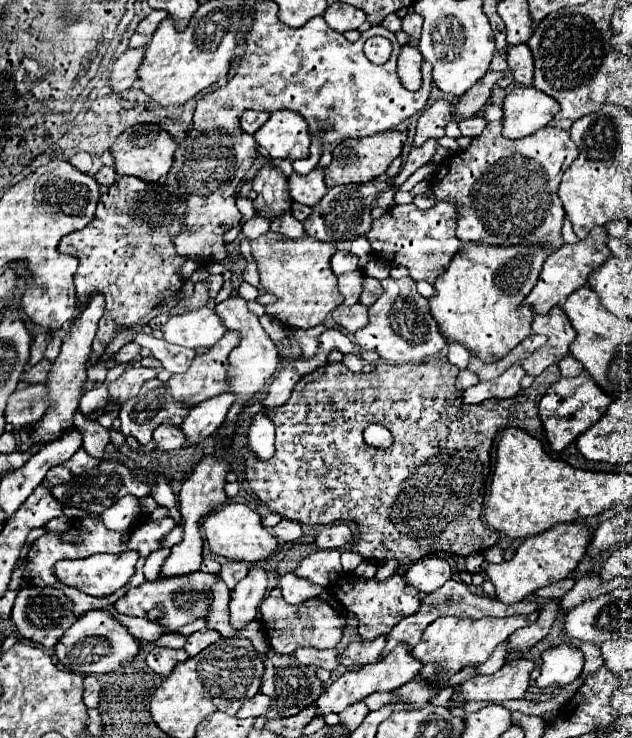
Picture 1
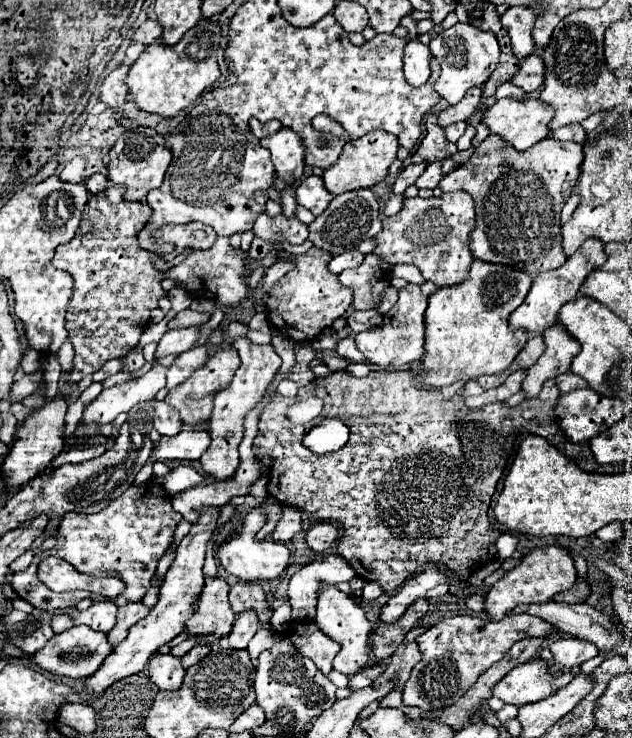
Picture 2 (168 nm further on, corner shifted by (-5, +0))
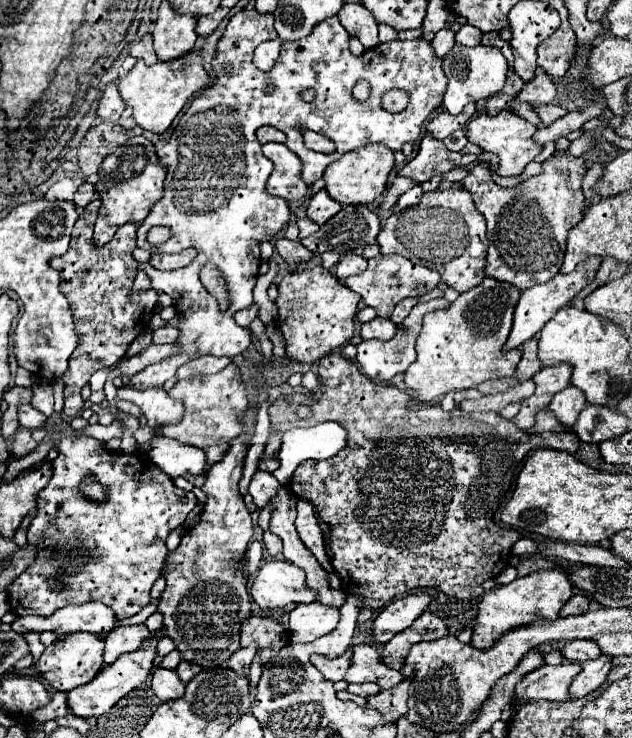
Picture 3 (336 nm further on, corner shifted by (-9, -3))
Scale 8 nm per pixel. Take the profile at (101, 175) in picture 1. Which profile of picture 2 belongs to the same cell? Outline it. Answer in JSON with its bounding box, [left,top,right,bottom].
[85,173,111,195]

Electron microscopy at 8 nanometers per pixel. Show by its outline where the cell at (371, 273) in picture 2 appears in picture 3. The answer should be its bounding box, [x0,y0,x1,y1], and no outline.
[345,254,439,318]

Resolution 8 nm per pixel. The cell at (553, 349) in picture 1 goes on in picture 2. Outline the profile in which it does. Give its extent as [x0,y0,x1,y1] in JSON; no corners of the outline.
[523,325,579,399]

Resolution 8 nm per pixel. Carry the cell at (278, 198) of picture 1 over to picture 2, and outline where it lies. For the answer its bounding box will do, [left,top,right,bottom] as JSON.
[253,213,309,245]

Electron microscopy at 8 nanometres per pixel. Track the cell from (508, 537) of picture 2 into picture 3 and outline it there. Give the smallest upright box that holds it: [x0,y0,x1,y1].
[513,538,539,556]

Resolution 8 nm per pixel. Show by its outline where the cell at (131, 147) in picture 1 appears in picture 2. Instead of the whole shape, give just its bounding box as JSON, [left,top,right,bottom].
[107,127,171,201]

